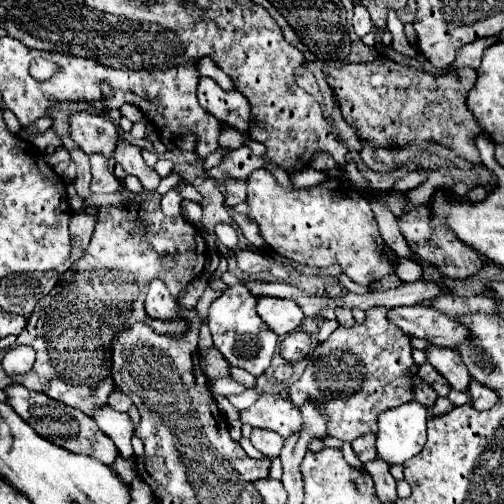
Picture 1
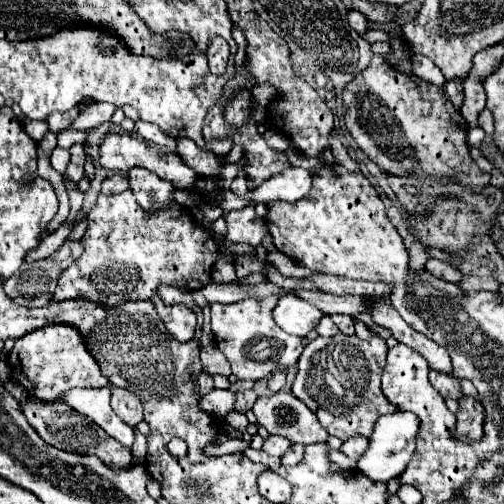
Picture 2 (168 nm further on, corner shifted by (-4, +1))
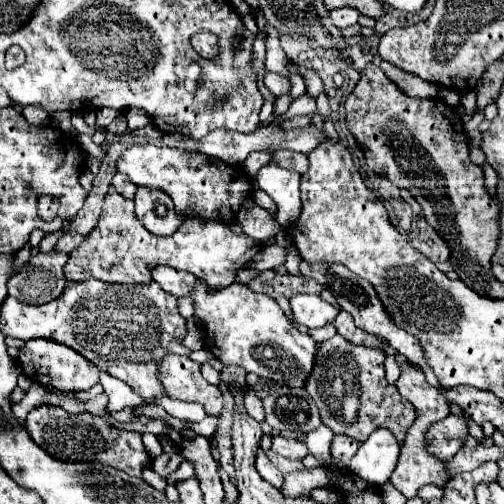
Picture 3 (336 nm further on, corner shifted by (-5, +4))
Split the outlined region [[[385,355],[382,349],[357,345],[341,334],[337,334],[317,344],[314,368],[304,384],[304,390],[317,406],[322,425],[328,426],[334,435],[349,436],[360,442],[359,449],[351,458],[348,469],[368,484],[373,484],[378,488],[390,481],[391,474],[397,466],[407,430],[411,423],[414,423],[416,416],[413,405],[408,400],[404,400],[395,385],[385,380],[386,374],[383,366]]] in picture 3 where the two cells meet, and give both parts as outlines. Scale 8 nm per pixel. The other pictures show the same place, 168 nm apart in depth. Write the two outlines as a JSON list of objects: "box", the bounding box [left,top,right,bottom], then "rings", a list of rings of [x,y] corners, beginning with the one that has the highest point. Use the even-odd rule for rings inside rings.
[{"box":[304,334,415,445],"rings":[[[341,334],[317,344],[314,368],[307,377],[304,390],[314,400],[322,425],[328,426],[334,435],[349,436],[351,439],[363,443],[376,428],[388,428],[388,431],[396,436],[399,445],[404,444],[407,430],[415,420],[415,408],[408,400],[404,400],[395,385],[391,385],[385,380],[386,374],[383,366],[385,355],[386,353],[382,349],[357,345]]]},{"box":[348,428,402,487],"rings":[[[376,428],[351,458],[348,469],[368,484],[380,487],[390,481],[402,445],[388,428]]]}]

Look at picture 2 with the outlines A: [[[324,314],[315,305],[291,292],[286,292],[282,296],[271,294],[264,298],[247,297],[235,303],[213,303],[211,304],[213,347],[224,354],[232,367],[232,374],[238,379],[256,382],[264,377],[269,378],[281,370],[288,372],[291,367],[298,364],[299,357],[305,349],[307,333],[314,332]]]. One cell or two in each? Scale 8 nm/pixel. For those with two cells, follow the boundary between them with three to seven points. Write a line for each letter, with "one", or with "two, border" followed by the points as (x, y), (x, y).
A: two, border (281, 296), (272, 310), (274, 320), (287, 332), (304, 339)

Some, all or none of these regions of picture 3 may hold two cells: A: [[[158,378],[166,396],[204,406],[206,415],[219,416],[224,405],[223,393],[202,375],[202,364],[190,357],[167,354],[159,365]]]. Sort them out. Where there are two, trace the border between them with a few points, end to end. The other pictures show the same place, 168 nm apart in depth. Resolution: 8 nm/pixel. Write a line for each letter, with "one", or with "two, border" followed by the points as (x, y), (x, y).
A: one

